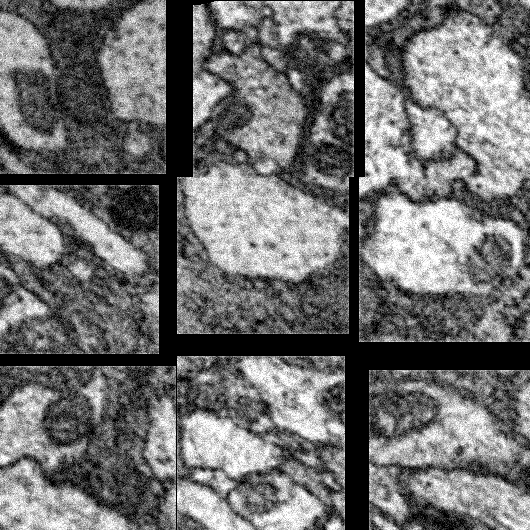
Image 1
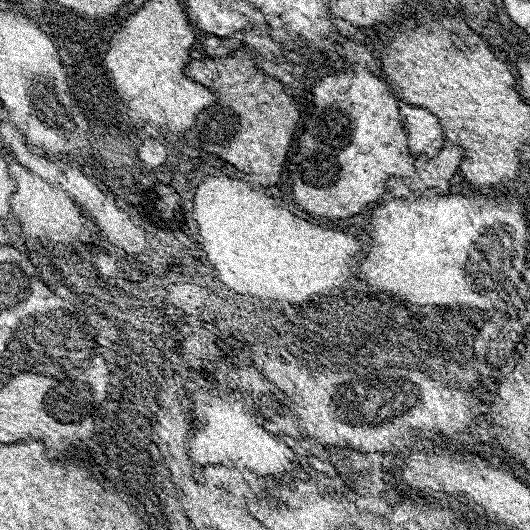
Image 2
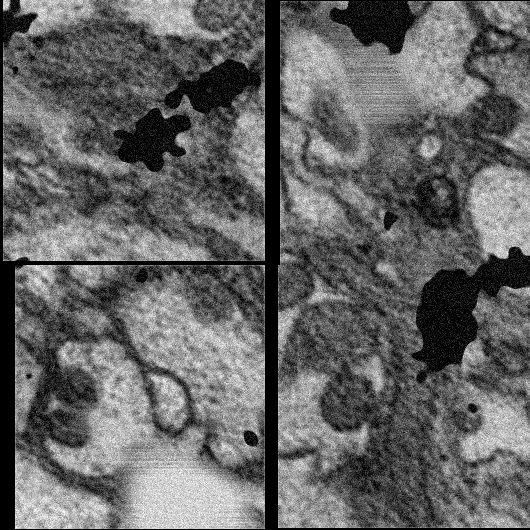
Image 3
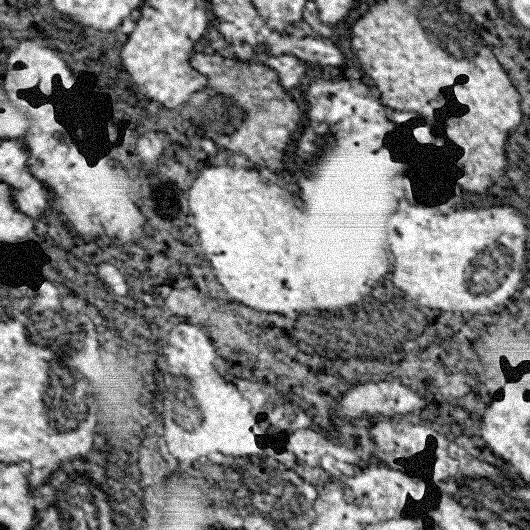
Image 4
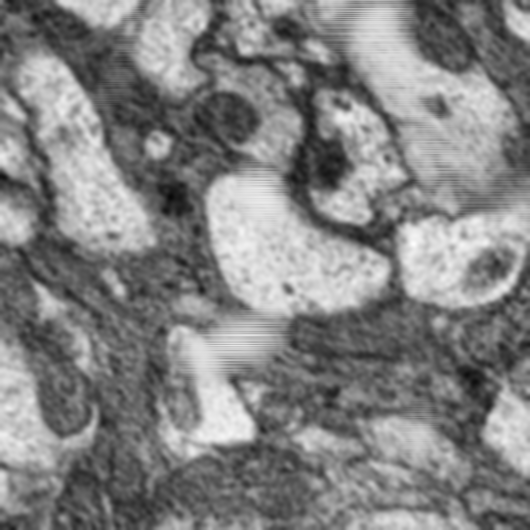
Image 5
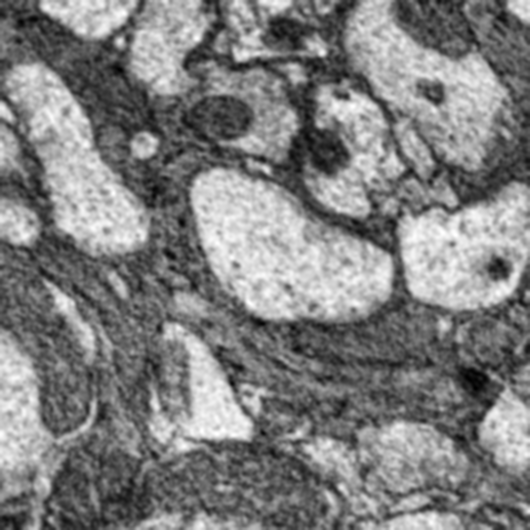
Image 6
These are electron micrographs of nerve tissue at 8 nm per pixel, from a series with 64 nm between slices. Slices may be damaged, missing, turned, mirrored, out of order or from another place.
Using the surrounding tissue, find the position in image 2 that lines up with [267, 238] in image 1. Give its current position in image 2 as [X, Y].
[273, 262]

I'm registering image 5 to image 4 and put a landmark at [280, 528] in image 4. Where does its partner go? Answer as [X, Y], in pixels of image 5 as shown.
[274, 516]

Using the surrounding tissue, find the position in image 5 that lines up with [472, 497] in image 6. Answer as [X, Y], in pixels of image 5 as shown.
[476, 504]

